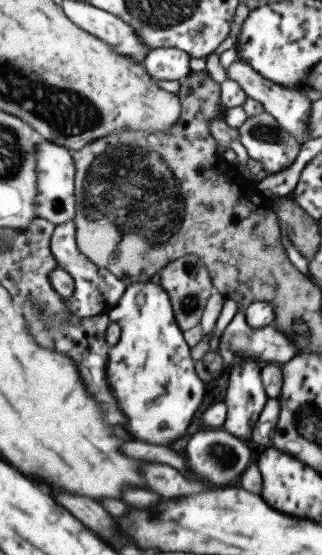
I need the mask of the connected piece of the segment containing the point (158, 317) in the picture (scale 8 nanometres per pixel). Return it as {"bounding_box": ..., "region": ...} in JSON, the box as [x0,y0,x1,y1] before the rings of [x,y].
{"bounding_box":[105,282,205,445],"region":[[[151,282],[132,283],[125,287],[107,315],[109,322],[115,322],[120,327],[118,342],[107,350],[105,373],[111,395],[127,419],[125,431],[143,443],[169,445],[183,435],[205,393],[204,383],[195,373],[194,361],[189,356],[189,347],[176,324],[169,298],[161,287]]]}

